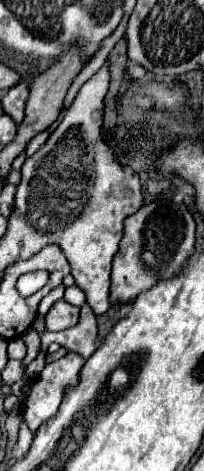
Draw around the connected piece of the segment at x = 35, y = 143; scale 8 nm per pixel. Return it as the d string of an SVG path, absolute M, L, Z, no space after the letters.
M42 131L42 133L38 133L35 137L30 139L30 145L26 147L26 155L28 157L32 157L44 143L46 143L46 139L48 139L48 135L50 135L50 131Z

